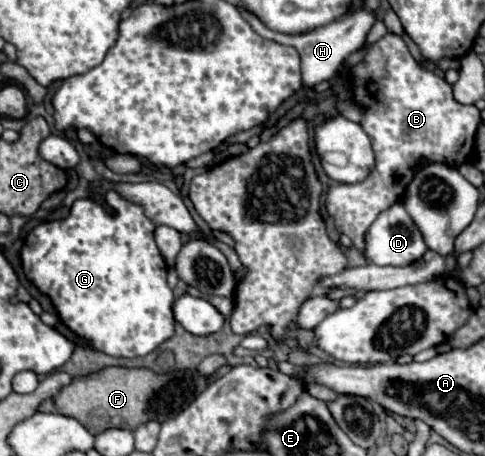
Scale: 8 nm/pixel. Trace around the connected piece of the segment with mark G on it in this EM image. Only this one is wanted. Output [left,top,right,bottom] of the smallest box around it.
[22,191,176,357]

